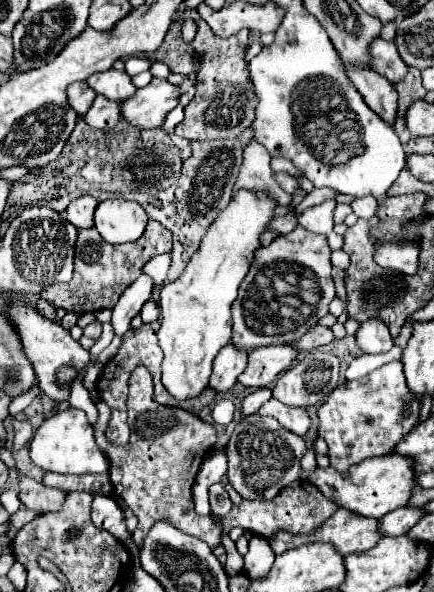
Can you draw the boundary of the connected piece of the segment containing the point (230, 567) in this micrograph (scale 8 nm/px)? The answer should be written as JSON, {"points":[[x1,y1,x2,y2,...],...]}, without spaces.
{"points":[[213,516,213,520,221,529,221,544,223,544,227,553,227,559,224,568,227,574,230,576,239,575,243,571,243,557,241,554,239,554,235,542,230,539,229,535,223,533,223,527,221,526,221,523,217,522,217,516]]}

